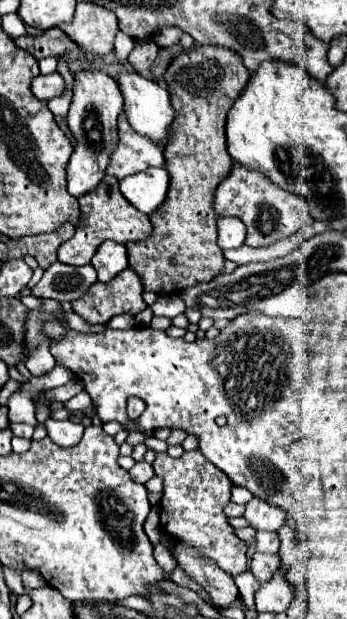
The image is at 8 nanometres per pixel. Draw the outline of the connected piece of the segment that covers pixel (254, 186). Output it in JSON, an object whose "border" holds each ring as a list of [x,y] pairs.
{"border":[[[234,164],[232,174],[222,182],[216,190],[214,210],[220,216],[238,216],[248,228],[248,246],[270,246],[280,238],[290,238],[302,226],[310,226],[314,220],[308,214],[308,206],[304,198],[296,194],[288,194],[278,186],[272,186],[268,178],[260,176],[260,172],[248,170],[246,166]]]}

